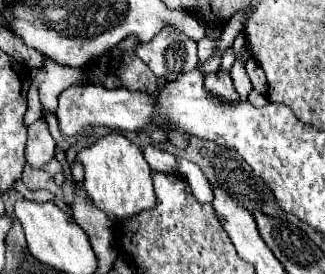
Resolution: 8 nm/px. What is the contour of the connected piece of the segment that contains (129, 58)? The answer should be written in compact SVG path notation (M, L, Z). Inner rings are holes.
M126 38L120 46L114 46L102 58L94 58L86 64L84 76L88 84L102 84L106 88L128 88L132 92L144 92L156 96L166 82L156 78L144 62L136 56L136 38Z

